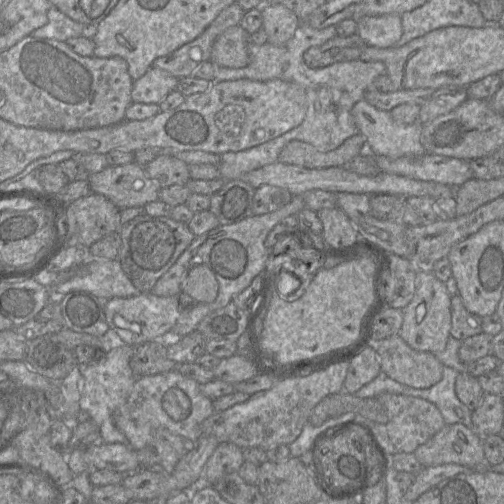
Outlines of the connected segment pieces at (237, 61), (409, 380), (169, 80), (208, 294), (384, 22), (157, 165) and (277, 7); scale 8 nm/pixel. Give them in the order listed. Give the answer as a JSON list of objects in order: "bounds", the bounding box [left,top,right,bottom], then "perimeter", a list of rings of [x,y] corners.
[{"bounds":[210,25,250,68],"perimeter":[[[240,25],[228,28],[214,42],[210,61],[226,68],[243,68],[249,64],[250,36]]]},{"bounds":[373,334,444,389],"perimeter":[[[399,334],[373,345],[381,371],[401,384],[426,389],[442,379],[444,365],[435,354],[411,348]]]},{"bounds":[131,66,179,105],"perimeter":[[[152,66],[132,85],[131,100],[135,103],[159,105],[177,89],[179,79],[170,73]]]},{"bounds":[181,264,218,304],"perimeter":[[[204,264],[196,265],[183,280],[181,291],[198,303],[209,304],[218,294],[218,281],[213,272]]]},{"bounds":[356,14,403,47],"perimeter":[[[399,14],[363,16],[358,18],[356,22],[356,34],[363,39],[367,46],[393,47],[400,40],[403,33],[401,15]]]},{"bounds":[144,152,190,188],"perimeter":[[[160,152],[144,170],[161,188],[185,185],[190,180],[189,165],[168,152]]]},{"bounds":[261,4,300,46],"perimeter":[[[263,4],[261,6],[267,43],[282,46],[293,38],[300,25],[297,15],[282,4]]]}]

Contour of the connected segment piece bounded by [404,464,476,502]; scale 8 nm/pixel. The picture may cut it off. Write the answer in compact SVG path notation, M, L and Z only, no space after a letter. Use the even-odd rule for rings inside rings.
M444 464L423 468L416 474L414 483L407 491L404 492L404 496L407 501L414 502L423 493L436 486L440 482L458 474L472 472L473 470L476 469L467 469L459 464Z

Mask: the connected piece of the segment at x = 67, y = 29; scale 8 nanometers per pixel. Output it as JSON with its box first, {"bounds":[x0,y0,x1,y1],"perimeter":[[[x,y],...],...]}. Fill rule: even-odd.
{"bounds":[30,6,84,42],"perimeter":[[[55,6],[48,10],[48,23],[36,30],[30,36],[66,42],[70,38],[82,36],[84,24],[76,22],[59,11]]]}

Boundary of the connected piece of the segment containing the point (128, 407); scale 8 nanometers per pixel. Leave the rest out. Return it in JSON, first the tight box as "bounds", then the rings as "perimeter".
{"bounds":[112,369,215,450],"perimeter":[[[174,369],[161,374],[137,377],[130,396],[113,412],[112,420],[134,450],[152,445],[154,432],[159,427],[165,427],[188,443],[195,443],[201,437],[203,422],[215,412],[212,401],[202,394],[198,382]]]}

